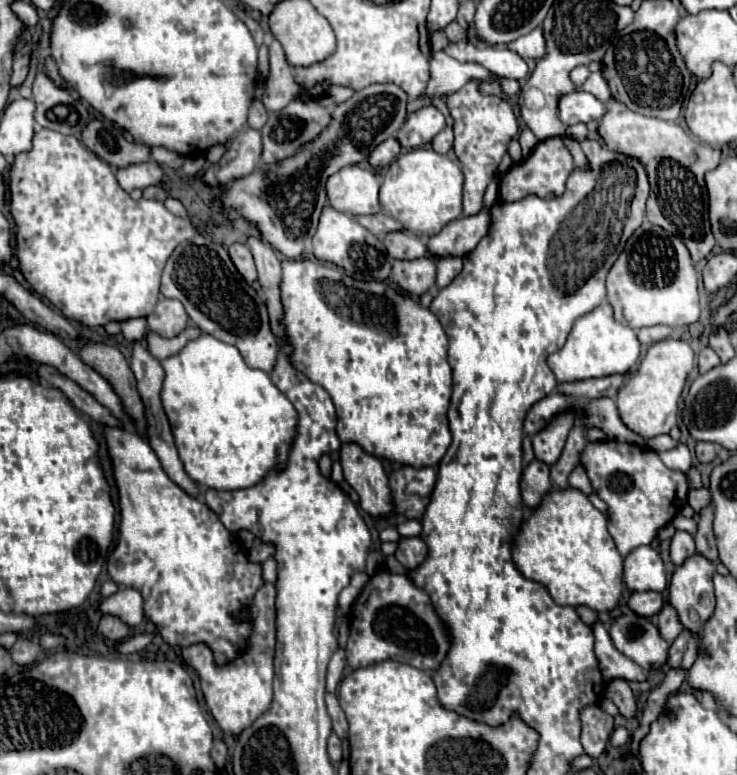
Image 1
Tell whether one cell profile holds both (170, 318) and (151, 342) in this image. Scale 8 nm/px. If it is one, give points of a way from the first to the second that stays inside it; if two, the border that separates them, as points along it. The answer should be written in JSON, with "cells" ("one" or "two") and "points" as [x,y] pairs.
{"cells":"two","points":[[149,331],[155,332],[156,334],[163,336],[164,338],[174,338],[174,336],[179,336],[190,325]]}

